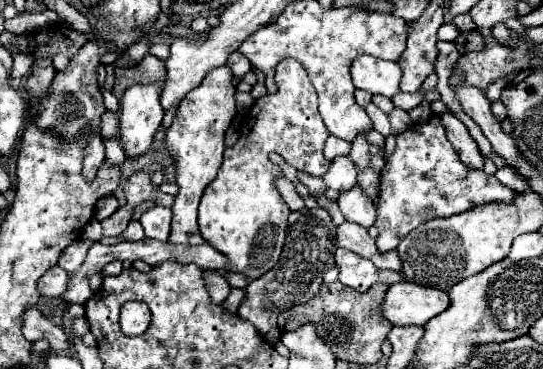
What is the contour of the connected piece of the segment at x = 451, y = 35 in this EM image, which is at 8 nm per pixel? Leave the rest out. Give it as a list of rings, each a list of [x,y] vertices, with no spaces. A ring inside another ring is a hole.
[[[453,23],[443,24],[438,30],[438,40],[455,42],[460,35],[460,30]]]

